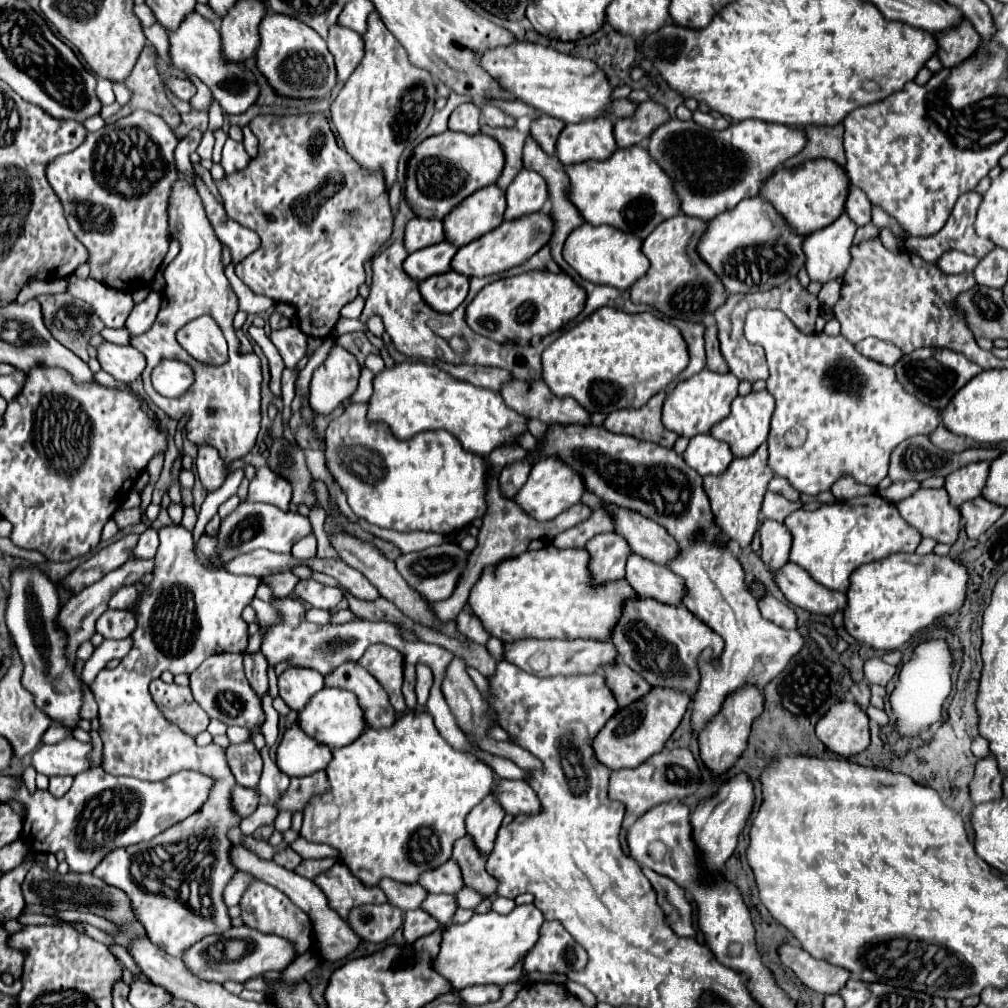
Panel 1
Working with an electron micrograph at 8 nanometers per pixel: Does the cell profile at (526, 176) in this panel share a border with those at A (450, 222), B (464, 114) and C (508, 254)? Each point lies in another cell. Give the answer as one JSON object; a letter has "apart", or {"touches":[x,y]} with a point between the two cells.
{"A":{"touches":[505,206]},"B":"apart","C":{"touches":[524,214]}}

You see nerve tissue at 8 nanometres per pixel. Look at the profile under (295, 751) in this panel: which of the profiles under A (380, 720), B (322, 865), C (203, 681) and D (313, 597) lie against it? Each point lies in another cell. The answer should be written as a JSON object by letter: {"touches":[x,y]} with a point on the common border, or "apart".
{"A":"apart","B":"apart","C":"apart","D":"apart"}

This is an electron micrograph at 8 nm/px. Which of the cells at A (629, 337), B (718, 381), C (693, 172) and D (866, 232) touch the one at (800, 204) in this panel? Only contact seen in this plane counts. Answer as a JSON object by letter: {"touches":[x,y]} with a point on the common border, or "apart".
{"A":"apart","B":"apart","C":{"touches":[767,179]},"D":"apart"}

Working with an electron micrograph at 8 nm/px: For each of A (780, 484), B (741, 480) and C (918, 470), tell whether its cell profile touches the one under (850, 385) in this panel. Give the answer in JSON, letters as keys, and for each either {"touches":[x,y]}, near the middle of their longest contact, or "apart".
{"A":{"touches":[790,484]},"B":{"touches":[768,459]},"C":{"touches":[903,440]}}

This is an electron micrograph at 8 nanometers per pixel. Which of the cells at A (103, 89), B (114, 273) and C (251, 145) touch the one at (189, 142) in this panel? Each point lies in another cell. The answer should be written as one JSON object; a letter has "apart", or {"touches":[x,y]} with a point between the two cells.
{"A":"apart","B":{"touches":[174,156]},"C":"apart"}

